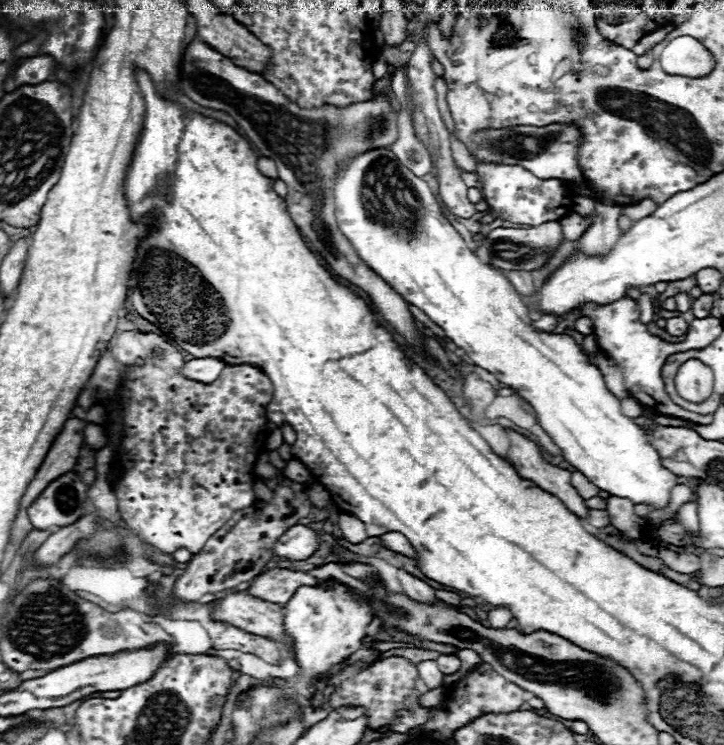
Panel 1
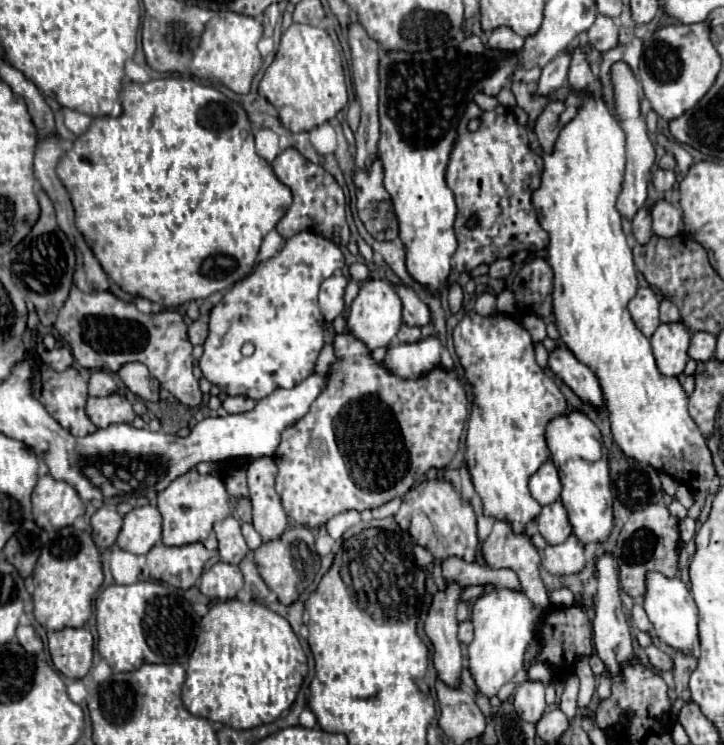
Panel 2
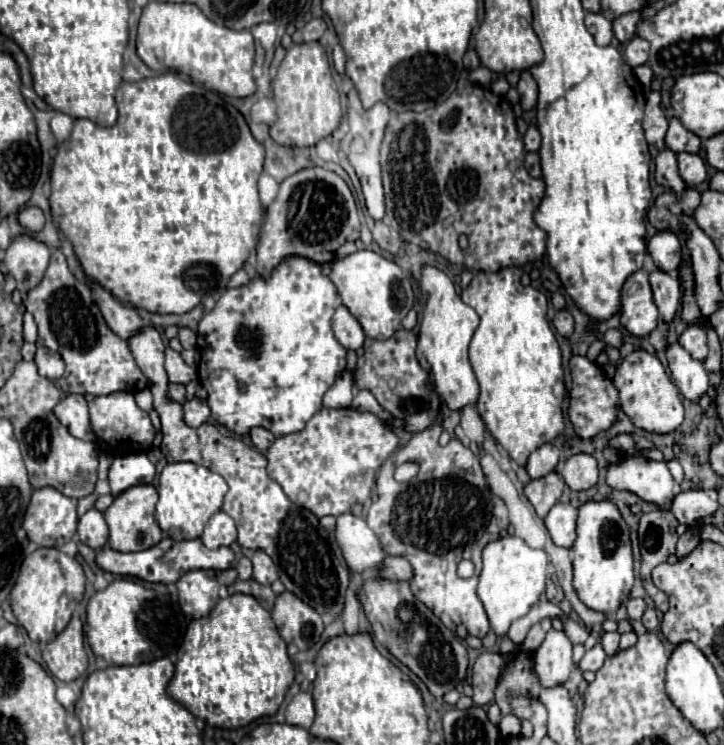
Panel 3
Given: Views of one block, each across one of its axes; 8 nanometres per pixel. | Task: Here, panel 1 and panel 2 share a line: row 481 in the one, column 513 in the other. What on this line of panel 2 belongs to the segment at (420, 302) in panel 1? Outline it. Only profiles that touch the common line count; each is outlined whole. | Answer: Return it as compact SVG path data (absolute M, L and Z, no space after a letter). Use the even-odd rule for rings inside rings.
M494 588L482 594L472 608L472 624L474 624L474 640L468 646L468 668L478 684L482 694L496 696L500 686L516 676L522 670L522 660L526 646L536 638L540 626L542 610L536 608L524 592L510 588Z

